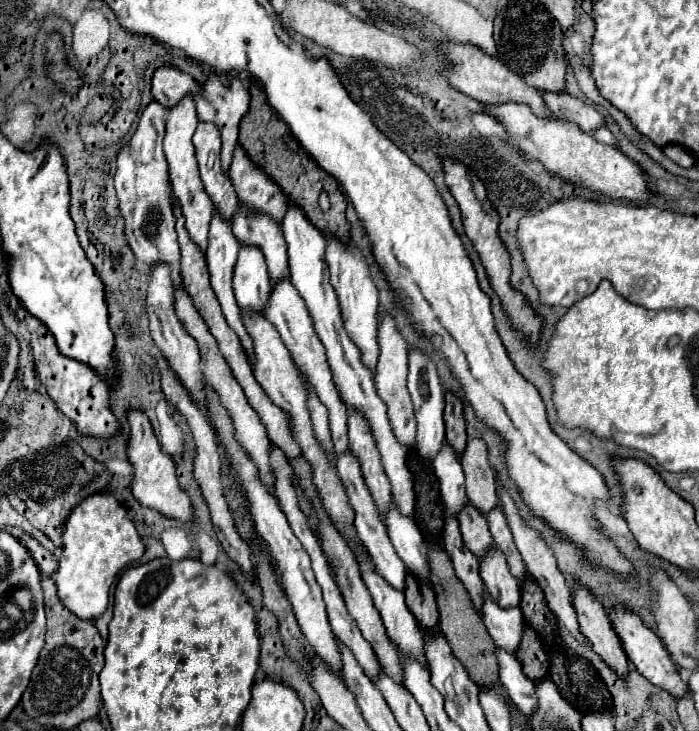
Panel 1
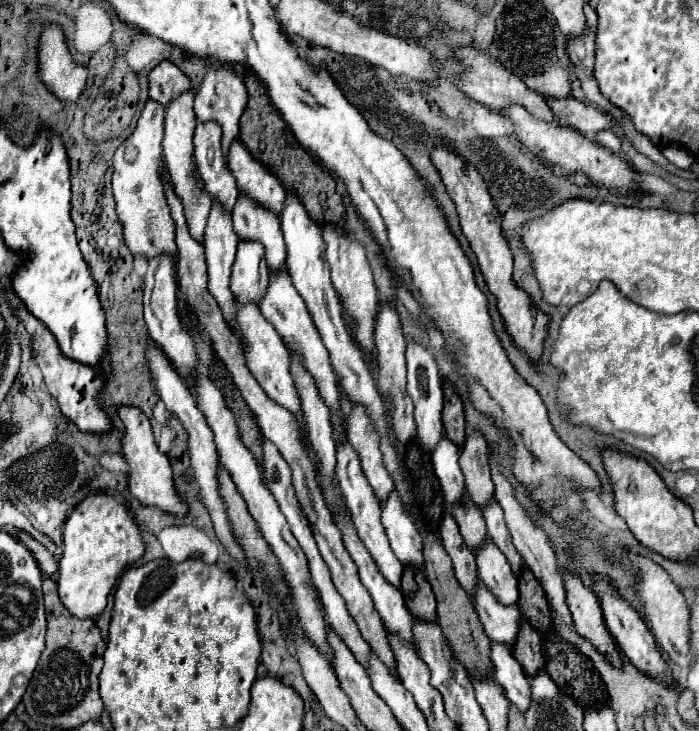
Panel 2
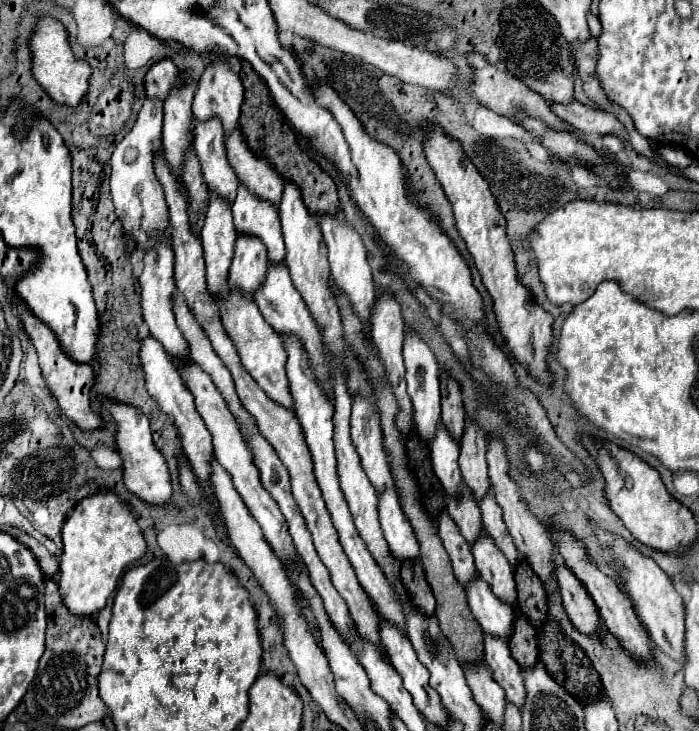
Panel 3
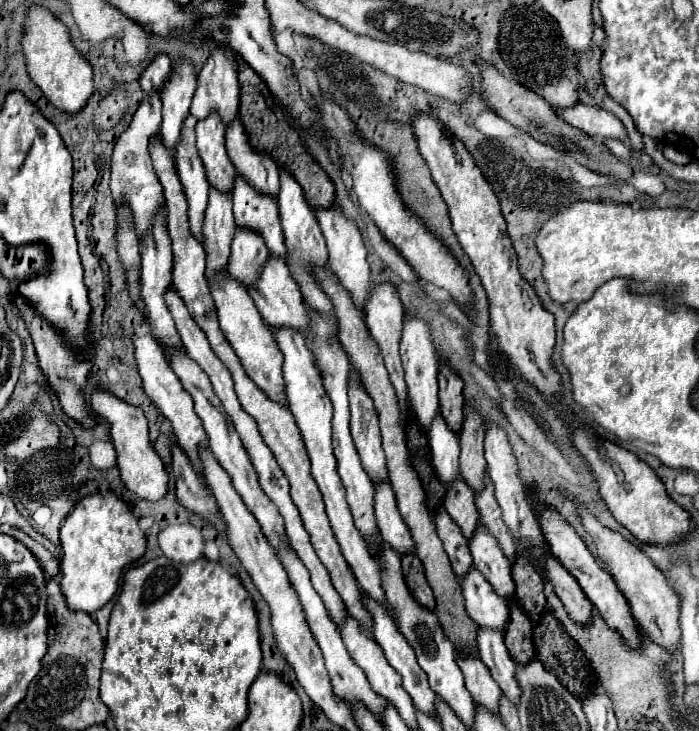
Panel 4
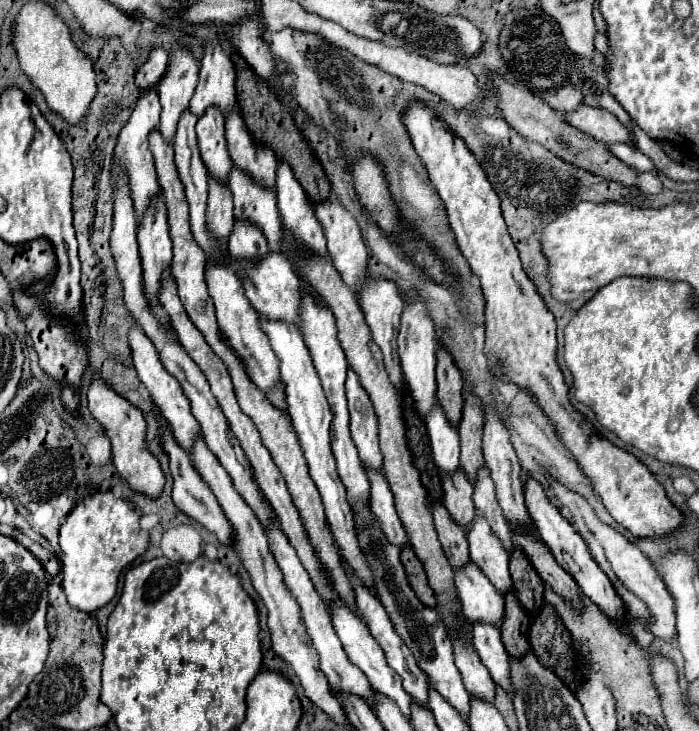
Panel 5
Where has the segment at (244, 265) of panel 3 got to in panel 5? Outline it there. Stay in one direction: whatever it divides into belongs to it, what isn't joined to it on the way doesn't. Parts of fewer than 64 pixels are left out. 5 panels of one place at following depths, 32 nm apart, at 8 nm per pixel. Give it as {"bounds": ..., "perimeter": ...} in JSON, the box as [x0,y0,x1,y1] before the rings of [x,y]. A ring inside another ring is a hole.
{"bounds":[228,220,270,262],"perimeter":[[[236,220],[228,236],[228,250],[232,256],[240,256],[240,260],[246,262],[264,256],[270,248],[260,228],[252,228],[252,224],[240,224],[240,220]]]}

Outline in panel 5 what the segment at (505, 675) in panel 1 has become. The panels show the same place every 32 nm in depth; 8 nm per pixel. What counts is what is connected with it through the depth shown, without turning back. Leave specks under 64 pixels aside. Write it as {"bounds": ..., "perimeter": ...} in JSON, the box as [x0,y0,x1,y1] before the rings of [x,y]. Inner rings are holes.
{"bounds":[472,620,508,692],"perimeter":[[[478,620],[472,622],[472,646],[476,648],[480,662],[490,670],[494,682],[508,692],[508,652],[502,646],[500,630],[494,624],[484,624]]]}

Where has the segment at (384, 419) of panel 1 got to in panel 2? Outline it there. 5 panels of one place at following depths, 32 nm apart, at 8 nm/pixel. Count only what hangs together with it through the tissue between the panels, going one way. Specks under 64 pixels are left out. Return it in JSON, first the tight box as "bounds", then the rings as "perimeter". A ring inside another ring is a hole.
{"bounds":[280,190,410,504],"perimeter":[[[286,190],[286,202],[284,202],[284,212],[280,214],[280,222],[282,222],[282,232],[284,232],[284,240],[286,240],[286,248],[288,248],[288,256],[286,256],[286,268],[288,274],[292,278],[294,288],[300,292],[300,296],[304,298],[308,312],[312,314],[312,320],[322,336],[324,346],[328,348],[330,354],[330,364],[336,372],[336,376],[340,376],[338,384],[342,384],[342,390],[346,392],[346,396],[350,398],[352,404],[364,404],[368,408],[368,414],[374,418],[376,428],[382,436],[380,440],[380,448],[384,454],[384,464],[396,484],[396,492],[402,498],[402,504],[408,504],[410,500],[410,492],[408,492],[408,484],[404,478],[404,472],[400,470],[400,460],[398,460],[398,450],[396,446],[388,444],[388,434],[386,434],[386,420],[384,420],[384,408],[382,408],[382,398],[376,390],[374,384],[374,376],[368,368],[368,364],[364,362],[362,352],[354,346],[354,342],[350,340],[348,332],[346,332],[346,324],[342,318],[342,306],[338,300],[336,290],[332,288],[330,282],[330,272],[328,272],[328,262],[324,260],[324,240],[320,236],[320,226],[314,224],[314,220],[308,216],[308,212],[304,212],[300,200],[296,200],[296,192],[288,192]]]}

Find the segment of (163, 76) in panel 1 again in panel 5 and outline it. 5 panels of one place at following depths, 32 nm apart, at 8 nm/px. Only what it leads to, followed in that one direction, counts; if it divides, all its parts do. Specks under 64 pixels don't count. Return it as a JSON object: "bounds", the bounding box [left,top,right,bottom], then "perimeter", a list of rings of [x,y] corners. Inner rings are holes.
{"bounds":[134,48,168,88],"perimeter":[[[152,48],[148,54],[148,60],[136,70],[134,82],[140,88],[152,88],[154,84],[158,84],[158,80],[162,78],[164,70],[168,64],[168,52],[164,48]]]}

